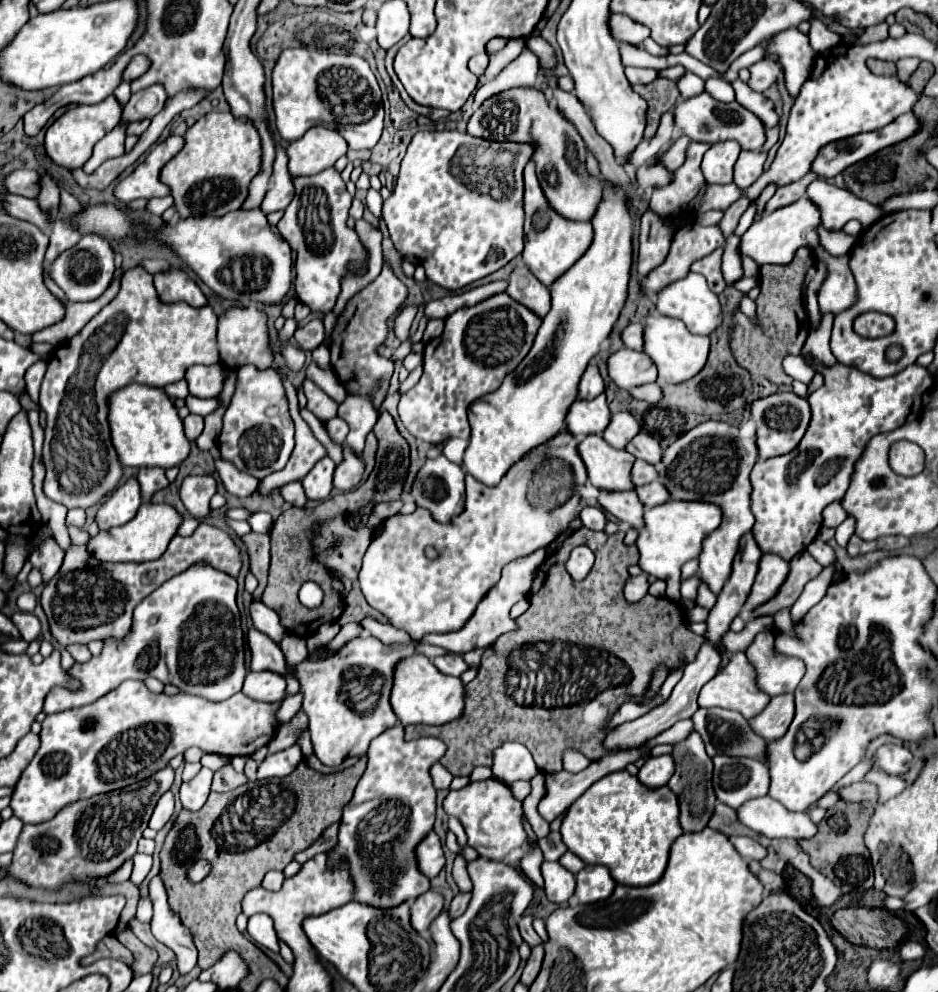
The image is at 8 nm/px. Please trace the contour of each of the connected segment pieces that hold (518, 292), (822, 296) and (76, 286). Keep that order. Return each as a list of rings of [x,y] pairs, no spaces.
[[[518,266],[510,274],[506,294],[510,294],[510,298],[524,304],[540,318],[544,318],[550,310],[550,290],[526,266]]]
[[[822,246],[818,248],[816,256],[824,258],[828,264],[828,276],[818,292],[820,316],[826,316],[826,314],[836,316],[838,312],[844,312],[856,304],[856,300],[858,300],[856,280],[846,264],[848,256],[834,258],[828,252],[824,252]]]
[[[86,234],[74,248],[60,254],[54,264],[46,264],[46,268],[50,270],[54,282],[64,290],[64,294],[70,302],[96,300],[98,296],[104,294],[104,290],[110,286],[110,282],[114,278],[114,272],[116,272],[114,250],[100,236]]]

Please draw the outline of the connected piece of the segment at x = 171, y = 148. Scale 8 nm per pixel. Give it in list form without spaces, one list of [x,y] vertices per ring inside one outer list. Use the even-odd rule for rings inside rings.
[[[168,136],[164,142],[156,144],[146,160],[134,168],[130,176],[126,176],[116,188],[114,196],[120,202],[130,202],[136,198],[154,198],[154,196],[166,196],[170,194],[170,188],[160,182],[160,168],[176,156],[184,146],[182,136]]]

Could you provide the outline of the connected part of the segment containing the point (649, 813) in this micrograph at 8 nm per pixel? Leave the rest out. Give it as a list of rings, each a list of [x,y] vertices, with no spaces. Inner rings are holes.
[[[618,770],[600,778],[570,806],[560,832],[570,852],[586,864],[610,868],[618,884],[650,886],[666,872],[670,846],[684,830],[680,828],[678,796],[668,786],[648,788],[636,776]]]

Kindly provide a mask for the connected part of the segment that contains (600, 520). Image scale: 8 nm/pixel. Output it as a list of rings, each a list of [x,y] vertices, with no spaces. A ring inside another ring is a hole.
[[[592,506],[582,508],[580,520],[582,520],[582,524],[584,524],[586,528],[590,528],[590,530],[604,530],[604,524],[606,524],[604,512],[602,512],[600,508],[592,508]]]

